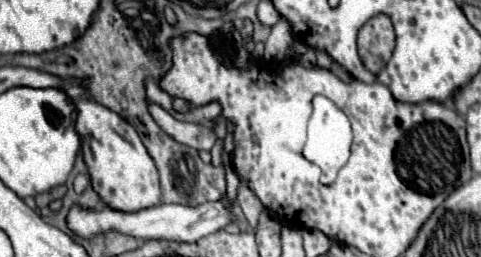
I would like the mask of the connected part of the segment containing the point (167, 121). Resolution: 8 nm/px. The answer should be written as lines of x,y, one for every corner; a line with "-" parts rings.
150,102
150,114
162,126
162,130
166,130
174,140
178,140
186,146
192,146
196,150
212,150
212,146
216,142
214,130
200,126
200,124
192,124
192,122
180,122
154,102

